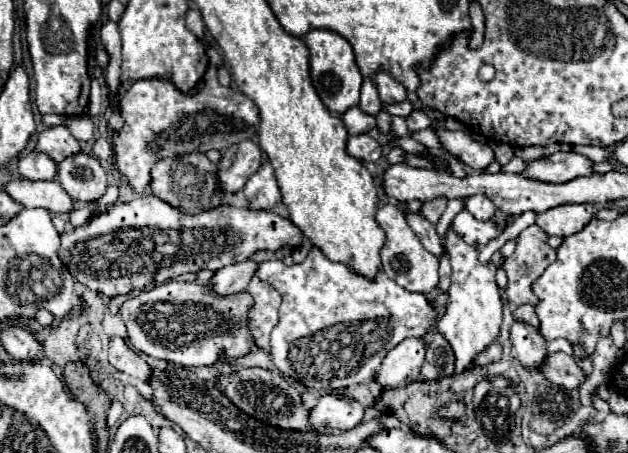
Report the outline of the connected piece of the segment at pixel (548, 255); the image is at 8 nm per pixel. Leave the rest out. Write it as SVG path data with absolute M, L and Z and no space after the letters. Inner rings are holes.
M537 226L525 228L517 236L517 248L511 258L505 260L503 270L509 278L507 296L509 302L515 306L531 304L535 306L539 300L535 300L535 294L531 292L531 284L555 262L555 248L547 244L547 234Z

